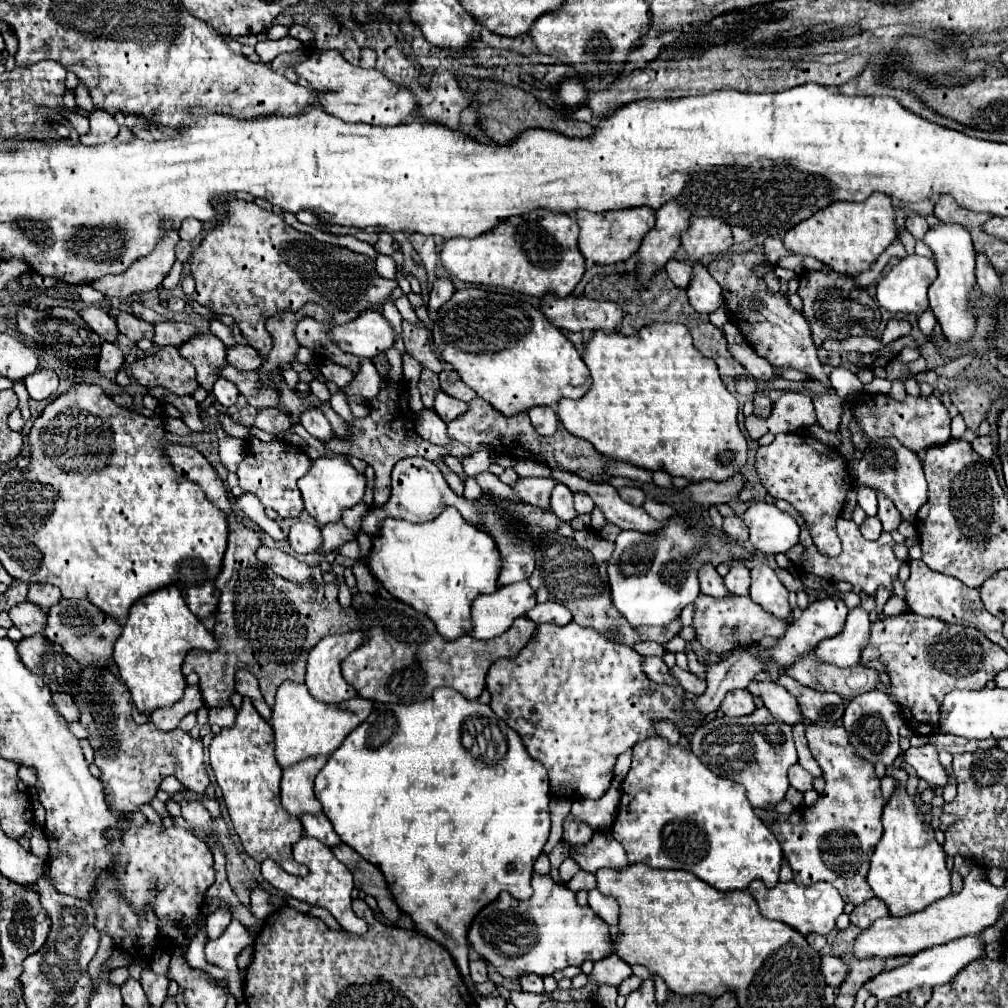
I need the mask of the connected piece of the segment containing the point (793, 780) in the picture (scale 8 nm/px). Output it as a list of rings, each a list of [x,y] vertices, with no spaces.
[[[795,764],[789,768],[789,784],[799,792],[807,792],[813,788],[813,776],[809,776],[809,772],[801,768],[801,764]]]

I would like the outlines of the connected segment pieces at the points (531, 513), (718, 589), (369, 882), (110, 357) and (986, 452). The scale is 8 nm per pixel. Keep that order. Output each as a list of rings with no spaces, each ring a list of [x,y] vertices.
[[[493,498],[493,504],[497,504],[501,510],[507,510],[523,518],[527,526],[527,534],[537,536],[535,540],[531,540],[533,552],[537,556],[537,572],[533,572],[533,576],[529,578],[529,586],[535,590],[537,602],[557,600],[559,604],[565,604],[571,610],[573,622],[595,628],[601,634],[607,634],[607,630],[615,626],[619,632],[617,638],[627,646],[643,640],[665,644],[673,636],[679,636],[683,628],[681,620],[673,620],[667,626],[631,628],[629,622],[617,612],[617,608],[611,602],[609,578],[607,578],[607,562],[615,550],[613,542],[607,542],[605,538],[601,538],[597,532],[591,532],[591,530],[573,530],[569,522],[559,520],[553,512],[533,508],[531,504],[525,504],[525,502],[509,502],[503,498]]]
[[[711,566],[701,568],[699,582],[701,582],[701,594],[705,594],[705,596],[713,596],[713,598],[729,598],[731,596],[731,592],[723,584],[723,578]]]
[[[341,844],[341,846],[335,846],[333,848],[333,854],[349,868],[349,872],[353,874],[355,878],[355,888],[373,896],[377,900],[377,906],[379,910],[383,912],[383,916],[387,916],[391,922],[397,922],[399,920],[399,908],[397,904],[391,900],[389,896],[389,890],[383,882],[383,876],[381,872],[369,864],[365,858],[361,858],[353,848],[349,848],[347,844]]]
[[[103,342],[101,346],[101,352],[99,352],[99,362],[97,362],[97,368],[101,374],[107,374],[107,372],[117,372],[123,364],[123,352],[119,350],[117,344],[109,344],[109,342]]]
[[[977,436],[973,442],[973,450],[983,456],[985,460],[991,460],[993,458],[993,446],[991,446],[991,438],[989,436]]]

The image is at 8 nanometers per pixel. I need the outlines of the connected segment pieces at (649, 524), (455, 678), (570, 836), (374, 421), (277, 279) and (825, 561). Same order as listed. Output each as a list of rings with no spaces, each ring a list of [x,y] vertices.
[[[553,468],[551,478],[559,484],[565,484],[571,492],[583,492],[593,498],[595,506],[601,508],[605,514],[605,520],[611,524],[617,524],[621,530],[641,530],[641,532],[653,532],[663,528],[663,522],[657,522],[651,518],[643,508],[631,506],[621,496],[611,484],[595,484],[581,480],[579,476],[573,476],[571,472],[563,472],[559,468]]]
[[[359,592],[353,596],[351,606],[357,610],[361,630],[367,632],[367,638],[341,662],[341,670],[357,694],[373,702],[423,702],[441,686],[449,686],[467,700],[475,700],[485,690],[485,676],[491,662],[517,656],[537,630],[529,618],[517,618],[505,634],[491,640],[475,640],[469,634],[445,640],[433,620],[395,598]]]
[[[571,814],[565,818],[563,822],[563,840],[571,846],[575,844],[585,844],[589,842],[589,838],[593,836],[593,830],[589,828],[589,824],[583,824],[581,820],[573,818]]]
[[[383,354],[375,356],[373,358],[373,364],[377,368],[377,372],[381,374],[381,390],[379,394],[371,400],[369,404],[369,414],[365,418],[353,418],[353,424],[349,428],[349,434],[351,434],[351,440],[341,440],[337,436],[331,436],[325,444],[327,450],[335,452],[335,454],[351,454],[355,458],[361,458],[365,460],[371,468],[374,470],[375,484],[375,506],[383,506],[387,500],[389,500],[389,492],[391,492],[391,470],[393,466],[397,464],[397,460],[403,460],[403,458],[411,458],[411,456],[421,456],[421,458],[427,458],[431,460],[433,464],[437,464],[439,468],[443,468],[443,476],[449,484],[449,488],[457,494],[457,496],[463,496],[463,482],[459,480],[459,476],[455,472],[451,472],[447,468],[447,464],[443,462],[445,456],[449,456],[447,448],[441,448],[441,446],[435,446],[435,444],[429,444],[425,440],[421,440],[421,436],[415,432],[415,414],[411,412],[409,408],[409,392],[407,388],[401,388],[399,384],[391,382],[387,378],[391,366],[389,366],[389,360]]]
[[[237,198],[227,202],[225,220],[209,230],[193,250],[191,274],[197,282],[193,300],[207,306],[215,316],[233,316],[247,344],[261,354],[270,351],[265,318],[279,310],[299,310],[307,302],[333,310],[331,322],[317,322],[311,318],[301,320],[297,326],[297,340],[301,346],[317,352],[319,358],[331,358],[335,364],[347,366],[353,372],[359,368],[359,358],[341,352],[327,340],[327,330],[345,324],[347,320],[355,320],[375,304],[383,304],[397,286],[397,280],[385,280],[377,274],[371,258],[319,242],[311,234],[287,226],[281,214]]]
[[[777,500],[775,506],[781,508],[783,512],[787,512],[789,516],[793,516],[793,518],[797,520],[799,528],[801,528],[801,536],[799,536],[797,546],[793,546],[789,552],[785,552],[787,558],[795,564],[797,570],[807,572],[807,574],[813,572],[813,574],[817,574],[817,576],[821,576],[821,578],[825,578],[825,580],[829,580],[829,582],[841,582],[841,580],[845,580],[845,582],[853,584],[857,590],[863,590],[865,594],[871,594],[871,596],[877,592],[879,586],[885,586],[885,588],[891,590],[893,576],[897,576],[897,572],[899,572],[899,568],[901,568],[903,562],[899,562],[899,560],[895,558],[895,554],[893,554],[895,542],[893,542],[893,538],[891,538],[889,532],[881,532],[881,536],[871,542],[871,540],[865,540],[865,538],[861,536],[859,526],[857,526],[855,522],[849,522],[849,520],[839,518],[839,520],[837,520],[837,534],[839,534],[839,540],[841,540],[841,544],[843,544],[843,550],[841,550],[839,556],[829,558],[829,556],[823,556],[823,554],[817,550],[809,530],[807,530],[807,526],[805,526],[805,522],[801,520],[801,516],[797,516],[797,510],[793,510],[791,504],[787,504],[787,502],[783,502],[783,500]]]

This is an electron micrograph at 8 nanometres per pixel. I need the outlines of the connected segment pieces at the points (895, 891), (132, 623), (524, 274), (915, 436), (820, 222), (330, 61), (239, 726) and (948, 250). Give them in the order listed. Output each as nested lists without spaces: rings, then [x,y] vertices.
[[[897,782],[895,790],[883,810],[883,838],[879,840],[867,880],[877,898],[881,898],[889,914],[913,914],[925,910],[929,904],[945,898],[951,892],[951,876],[945,868],[943,846],[935,840],[933,828],[915,800],[907,794],[905,782]]]
[[[165,586],[157,592],[139,598],[129,612],[127,624],[115,642],[113,660],[119,668],[123,684],[129,688],[135,706],[143,714],[151,714],[155,708],[175,704],[187,686],[181,674],[181,664],[191,650],[217,650],[215,636],[191,614],[177,586]]]
[[[533,210],[521,218],[509,218],[493,232],[477,238],[447,240],[443,244],[441,260],[449,274],[469,284],[503,286],[537,298],[553,292],[559,298],[565,298],[573,292],[585,272],[585,258],[581,256],[577,236],[579,224],[573,216]]]
[[[867,394],[855,400],[853,406],[853,418],[861,424],[865,434],[869,438],[881,438],[881,436],[895,436],[901,444],[911,448],[913,452],[921,452],[933,444],[945,444],[949,436],[949,412],[941,404],[937,396],[907,396],[903,402],[893,400],[891,396],[883,394]]]
[[[875,192],[865,202],[829,204],[825,210],[815,212],[815,216],[809,216],[801,224],[797,224],[797,228],[791,228],[785,234],[783,244],[787,250],[795,254],[817,258],[835,272],[861,274],[869,270],[869,266],[895,238],[897,238],[897,226],[891,198],[881,192]]]
[[[333,50],[313,52],[303,62],[293,64],[293,70],[299,78],[305,78],[313,86],[313,90],[317,92],[319,106],[327,114],[341,118],[345,122],[395,126],[395,124],[407,122],[417,110],[417,104],[413,102],[413,94],[407,88],[395,86],[375,68],[365,70],[361,66],[349,64],[339,52],[333,52]]]
[[[243,698],[243,706],[237,712],[235,724],[231,728],[221,728],[221,732],[213,736],[209,752],[211,768],[215,772],[217,784],[223,790],[223,800],[229,808],[229,816],[245,852],[257,862],[267,858],[275,860],[287,874],[305,876],[307,868],[297,864],[291,854],[291,846],[303,836],[303,826],[299,818],[287,814],[281,806],[281,768],[275,758],[273,728],[255,712],[249,698]]]
[[[939,222],[929,228],[923,242],[931,248],[935,266],[939,270],[937,280],[929,286],[929,306],[935,312],[937,322],[941,324],[949,342],[967,342],[975,330],[975,320],[969,312],[969,292],[975,286],[975,250],[971,234],[961,224]]]

